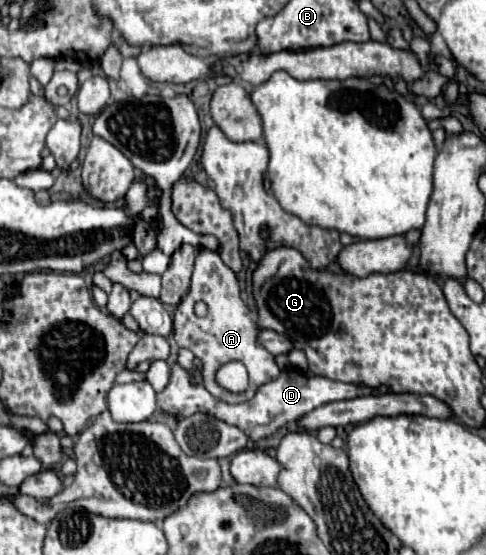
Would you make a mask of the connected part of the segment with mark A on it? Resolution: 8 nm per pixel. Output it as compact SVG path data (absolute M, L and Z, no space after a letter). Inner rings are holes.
M208 249L200 251L196 257L196 263L194 263L190 291L180 301L176 315L174 315L174 339L176 339L178 347L190 349L202 361L204 387L212 395L216 395L216 399L220 399L224 403L244 403L244 401L252 399L252 395L256 393L256 389L260 385L264 385L272 379L278 379L280 369L274 361L274 355L264 351L264 347L260 347L258 335L260 335L260 327L258 327L258 323L252 321L248 305L240 297L240 285L238 285L236 275L222 263L222 259L216 251L208 251ZM198 301L206 303L206 307L208 307L208 313L204 317L198 317L194 313L194 305ZM228 361L240 361L246 365L250 385L244 393L234 395L216 385L214 373L218 371L220 365L224 365Z

